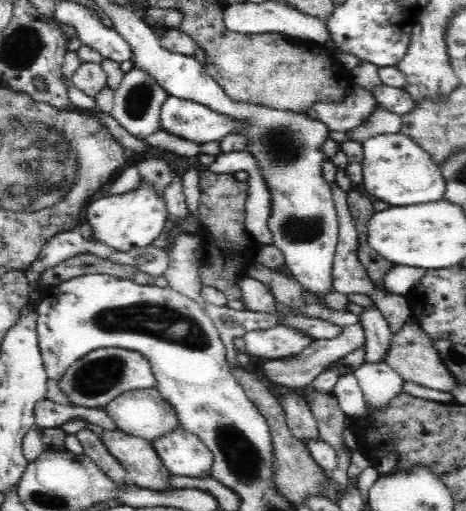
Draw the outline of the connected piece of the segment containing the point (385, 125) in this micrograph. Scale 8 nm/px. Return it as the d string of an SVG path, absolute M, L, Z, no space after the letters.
M377 103L368 120L360 123L355 129L346 131L349 141L364 143L364 139L372 139L375 135L399 133L402 126L402 116L394 114Z

